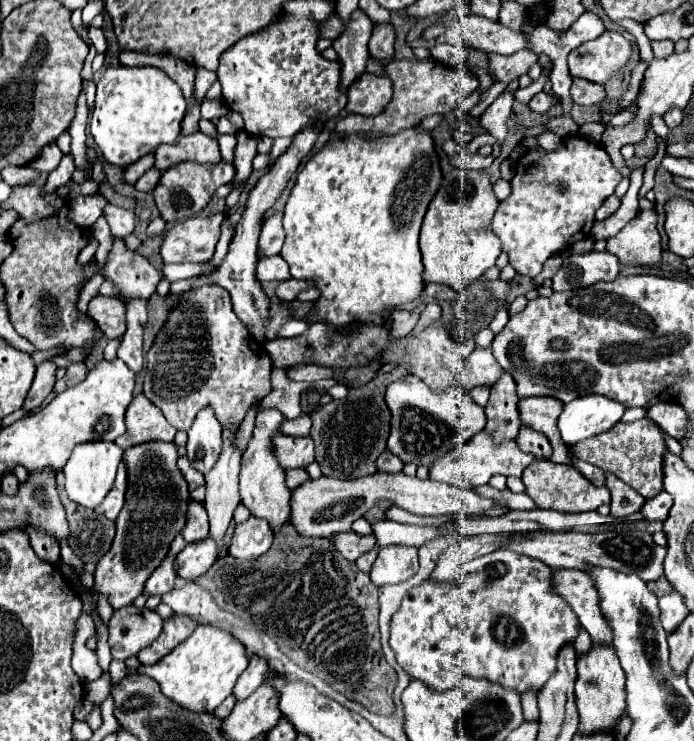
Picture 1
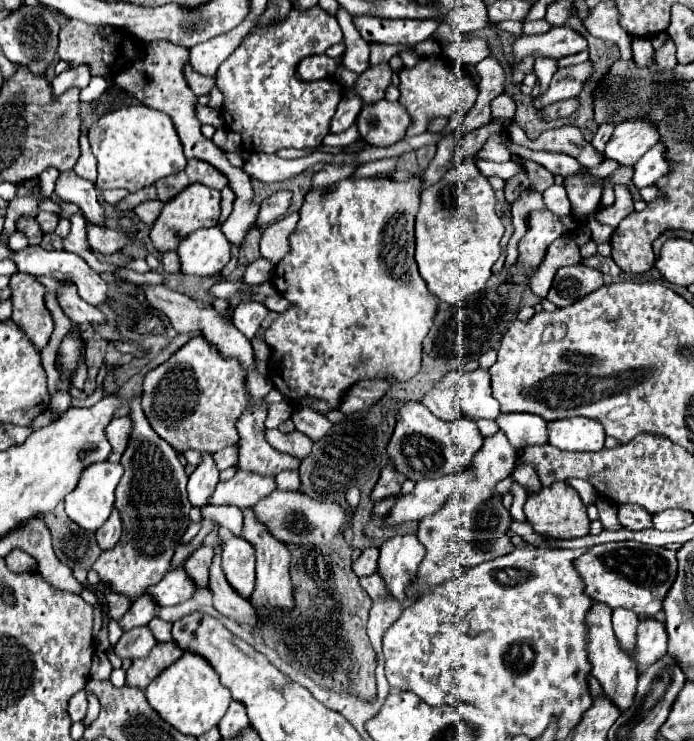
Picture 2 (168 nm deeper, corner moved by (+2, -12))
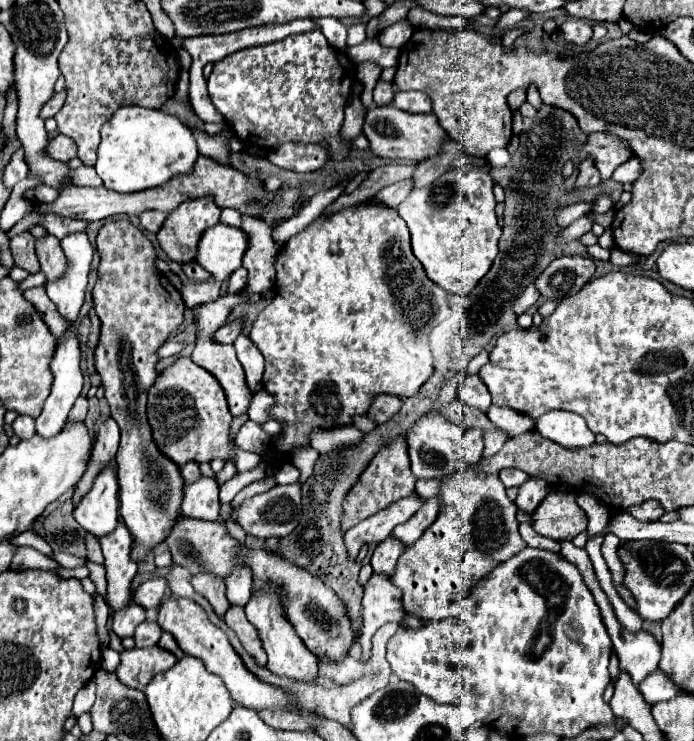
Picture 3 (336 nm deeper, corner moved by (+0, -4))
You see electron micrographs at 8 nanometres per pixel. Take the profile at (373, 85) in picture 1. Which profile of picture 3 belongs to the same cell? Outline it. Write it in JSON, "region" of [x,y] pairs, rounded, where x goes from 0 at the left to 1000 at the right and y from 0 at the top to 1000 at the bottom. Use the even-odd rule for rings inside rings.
{"region":[[[568,143],[530,146],[524,184],[533,189],[533,200],[542,211],[588,219],[611,219],[617,213],[631,211],[637,205],[637,194],[643,194],[646,186],[643,175],[631,167],[631,159],[625,154],[591,154]]]}

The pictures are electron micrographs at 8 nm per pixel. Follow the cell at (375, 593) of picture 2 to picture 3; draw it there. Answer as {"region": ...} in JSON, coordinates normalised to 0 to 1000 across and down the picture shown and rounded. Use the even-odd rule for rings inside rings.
{"region":[[[539,777],[524,791],[524,807],[522,807],[522,885],[519,891],[527,891],[533,883],[533,861],[539,853],[559,839],[579,839],[582,821],[579,821],[579,799],[556,780],[556,777]]]}

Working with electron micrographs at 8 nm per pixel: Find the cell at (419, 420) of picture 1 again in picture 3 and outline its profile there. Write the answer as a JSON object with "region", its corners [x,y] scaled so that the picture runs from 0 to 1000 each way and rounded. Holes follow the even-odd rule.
{"region":[[[611,559],[585,586],[588,613],[594,623],[594,637],[599,645],[643,645],[654,637],[663,637],[695,618],[695,591],[697,583],[686,578],[663,578],[646,570],[637,559]]]}

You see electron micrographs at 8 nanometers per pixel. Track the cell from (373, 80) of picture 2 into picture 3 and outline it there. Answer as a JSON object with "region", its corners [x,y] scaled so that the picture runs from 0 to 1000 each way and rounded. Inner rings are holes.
{"region":[[[545,111],[539,119],[539,140],[542,143],[559,143],[565,140],[565,113],[562,111]]]}

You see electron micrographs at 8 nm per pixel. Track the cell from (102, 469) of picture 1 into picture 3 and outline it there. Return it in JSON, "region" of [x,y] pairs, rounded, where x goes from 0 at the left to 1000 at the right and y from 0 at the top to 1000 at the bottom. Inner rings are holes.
{"region":[[[150,632],[138,642],[133,661],[107,688],[110,704],[130,721],[138,721],[141,726],[164,718],[170,707],[167,664],[170,664],[170,645],[161,632]]]}

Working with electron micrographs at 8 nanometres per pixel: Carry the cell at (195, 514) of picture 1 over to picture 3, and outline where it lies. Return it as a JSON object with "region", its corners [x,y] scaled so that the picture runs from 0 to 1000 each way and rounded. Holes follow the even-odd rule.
{"region":[[[285,775],[285,777],[277,777],[277,791],[282,794],[282,799],[288,799],[308,821],[308,826],[323,834],[323,829],[329,826],[331,821],[331,812],[326,810],[326,794],[323,794],[323,785],[305,775]]]}

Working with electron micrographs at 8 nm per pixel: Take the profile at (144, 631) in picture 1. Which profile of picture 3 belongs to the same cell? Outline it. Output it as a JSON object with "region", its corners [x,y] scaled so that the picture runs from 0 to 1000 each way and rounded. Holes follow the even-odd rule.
{"region":[[[207,837],[207,839],[196,848],[196,853],[193,853],[196,874],[216,874],[216,872],[222,872],[222,869],[231,864],[231,856],[233,856],[233,850],[231,850],[231,845],[228,845],[225,839]]]}

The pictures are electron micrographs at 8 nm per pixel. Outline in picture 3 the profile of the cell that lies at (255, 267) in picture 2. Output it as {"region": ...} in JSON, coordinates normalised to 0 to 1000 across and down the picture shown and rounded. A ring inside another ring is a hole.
{"region":[[[343,362],[343,364],[329,375],[329,394],[343,394],[346,389],[352,389],[354,375],[357,375],[354,362]]]}

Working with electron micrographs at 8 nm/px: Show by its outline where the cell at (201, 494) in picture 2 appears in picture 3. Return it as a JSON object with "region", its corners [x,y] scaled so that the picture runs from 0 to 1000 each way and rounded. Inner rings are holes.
{"region":[[[291,642],[282,648],[282,653],[265,659],[265,675],[262,675],[262,694],[282,702],[314,702],[314,653],[308,645]]]}

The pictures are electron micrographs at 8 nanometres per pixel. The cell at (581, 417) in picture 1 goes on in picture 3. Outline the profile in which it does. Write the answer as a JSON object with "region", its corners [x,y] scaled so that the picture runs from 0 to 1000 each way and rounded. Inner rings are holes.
{"region":[[[813,553],[787,556],[778,567],[772,567],[769,580],[813,605],[844,605],[856,599],[856,586],[844,575],[841,564]]]}

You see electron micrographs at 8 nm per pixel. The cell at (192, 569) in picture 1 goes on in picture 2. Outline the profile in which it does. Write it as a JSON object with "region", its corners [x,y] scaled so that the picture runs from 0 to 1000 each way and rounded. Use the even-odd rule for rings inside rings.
{"region":[[[248,767],[225,791],[210,796],[216,804],[222,804],[225,815],[231,818],[251,818],[265,810],[274,810],[280,804],[280,783],[268,777],[265,767]]]}

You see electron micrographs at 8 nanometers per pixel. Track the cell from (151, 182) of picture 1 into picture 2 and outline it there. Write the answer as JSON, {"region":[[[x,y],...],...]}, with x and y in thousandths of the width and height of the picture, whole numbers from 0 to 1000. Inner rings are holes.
{"region":[[[210,270],[210,273],[199,275],[199,281],[193,281],[193,286],[196,286],[196,291],[199,291],[205,300],[219,302],[219,300],[228,294],[233,278],[236,278],[236,275],[233,275],[231,270]]]}

